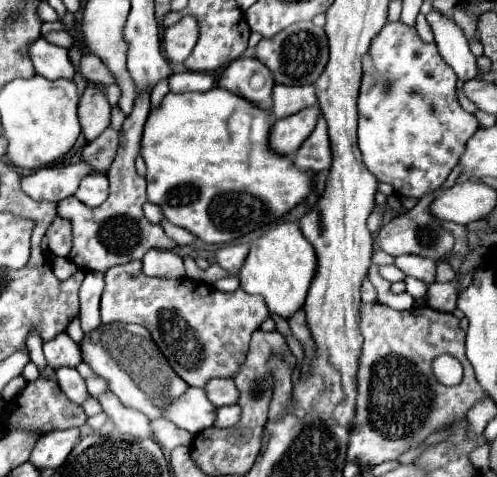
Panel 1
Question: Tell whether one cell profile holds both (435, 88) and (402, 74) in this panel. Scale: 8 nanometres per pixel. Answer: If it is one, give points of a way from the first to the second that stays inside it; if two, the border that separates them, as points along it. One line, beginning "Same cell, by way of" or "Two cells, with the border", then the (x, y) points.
Same cell, by way of (431, 88), (410, 66)

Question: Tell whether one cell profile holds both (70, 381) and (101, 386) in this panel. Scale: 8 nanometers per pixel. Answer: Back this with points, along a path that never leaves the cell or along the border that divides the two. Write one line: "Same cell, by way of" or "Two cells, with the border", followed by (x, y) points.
Two cells, with the border (75, 368), (77, 369), (78, 374), (81, 375), (81, 377), (83, 377), (83, 379), (85, 380), (86, 388), (88, 389), (90, 395)

